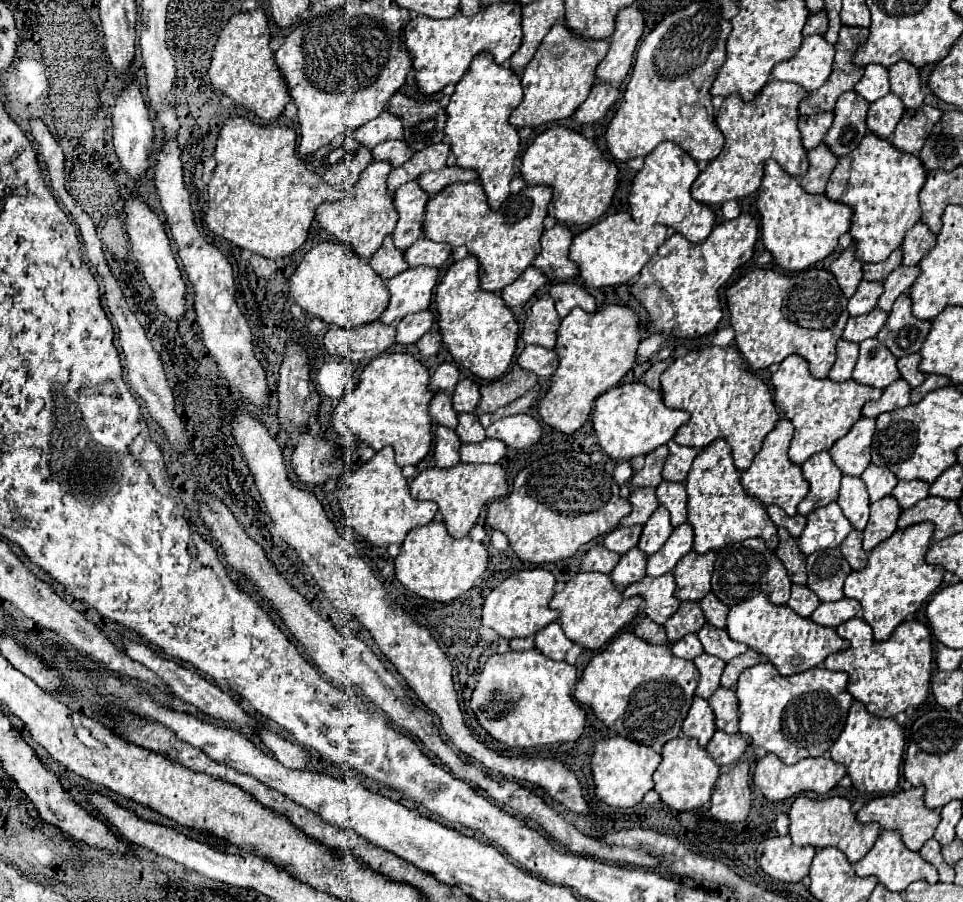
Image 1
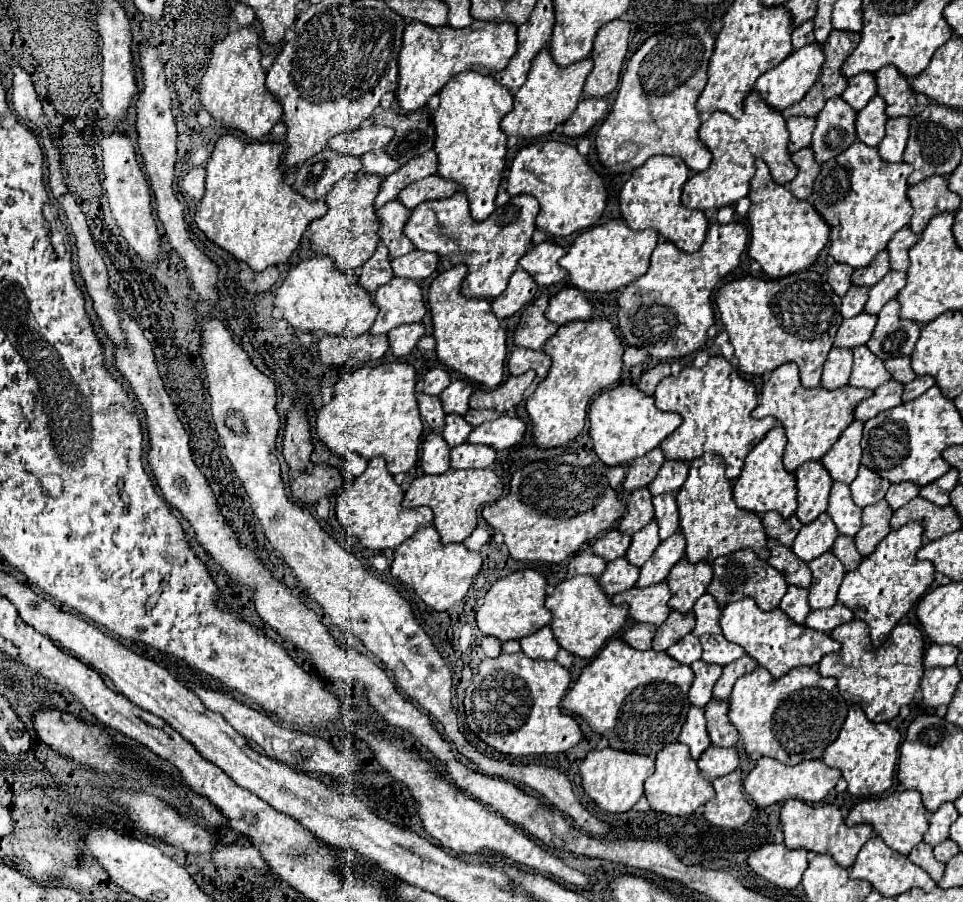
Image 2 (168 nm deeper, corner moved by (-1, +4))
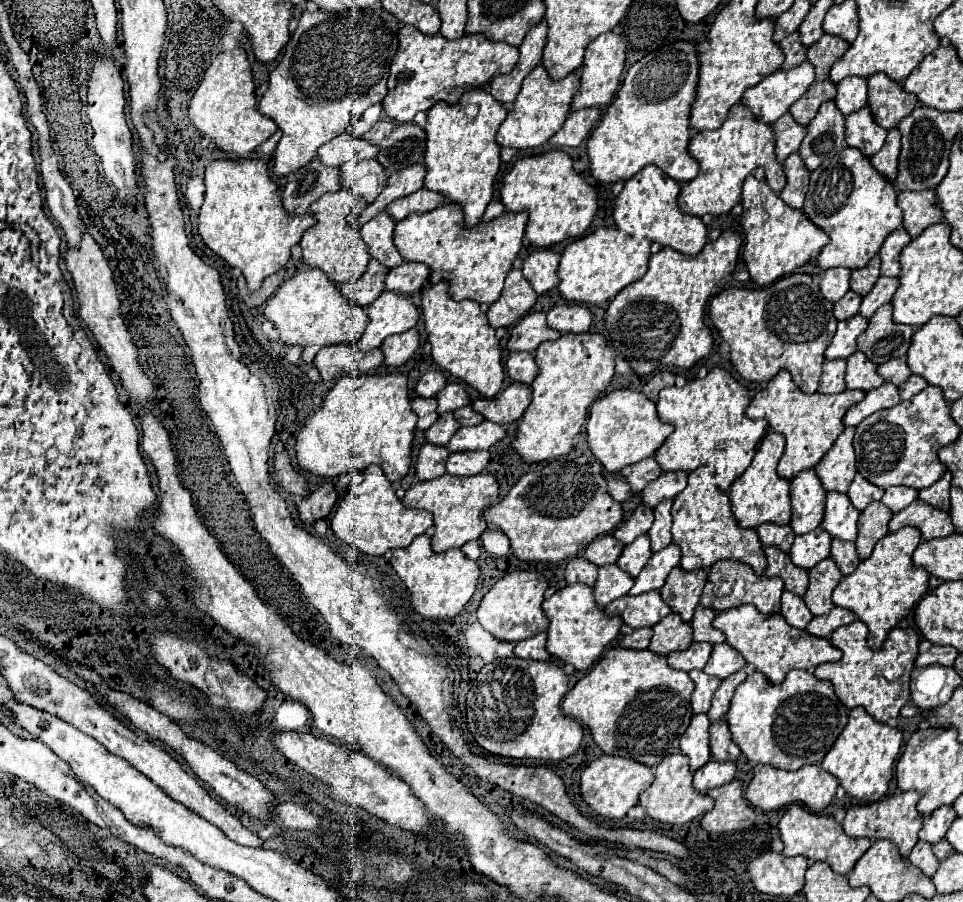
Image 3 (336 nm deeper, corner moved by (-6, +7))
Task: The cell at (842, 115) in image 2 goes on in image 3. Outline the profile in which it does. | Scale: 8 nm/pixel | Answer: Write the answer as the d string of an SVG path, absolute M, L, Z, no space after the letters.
M829 100L829 102L823 102L817 116L809 122L807 126L807 136L803 138L801 142L801 148L799 148L799 156L803 158L805 166L809 170L815 170L823 160L827 160L829 156L841 152L845 148L845 116L837 110L835 102Z

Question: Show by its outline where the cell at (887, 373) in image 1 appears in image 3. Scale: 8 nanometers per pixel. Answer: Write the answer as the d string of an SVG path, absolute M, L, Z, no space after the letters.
M855 352L853 356L847 358L847 374L845 374L847 388L869 392L881 386L883 382L885 380L877 374L877 366L871 360L867 360L861 352Z

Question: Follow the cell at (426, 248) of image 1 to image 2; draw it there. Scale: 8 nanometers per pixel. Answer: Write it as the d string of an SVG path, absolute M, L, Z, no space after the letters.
M416 249L416 251L412 251L404 257L394 259L392 269L394 269L396 277L408 277L408 279L422 281L422 279L430 277L436 271L438 261L440 261L440 255Z

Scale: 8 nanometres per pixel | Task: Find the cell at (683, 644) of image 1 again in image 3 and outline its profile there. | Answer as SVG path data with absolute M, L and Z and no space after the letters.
M699 642L699 644L691 644L687 650L683 652L673 652L669 654L667 658L667 664L673 668L673 670L683 670L683 672L689 672L693 668L703 668L711 656L711 644L707 642Z

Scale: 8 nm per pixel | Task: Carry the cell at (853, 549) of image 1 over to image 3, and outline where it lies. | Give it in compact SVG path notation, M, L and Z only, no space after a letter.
M833 540L831 544L831 558L835 560L837 568L841 570L841 574L851 574L857 564L859 564L859 556L855 552L855 544L853 542L843 542L843 540Z

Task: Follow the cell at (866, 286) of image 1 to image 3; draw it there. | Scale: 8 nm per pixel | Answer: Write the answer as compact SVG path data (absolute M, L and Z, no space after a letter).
M847 292L835 306L833 306L833 316L837 320L847 320L847 316L855 316L861 304L861 296L857 296L855 292Z

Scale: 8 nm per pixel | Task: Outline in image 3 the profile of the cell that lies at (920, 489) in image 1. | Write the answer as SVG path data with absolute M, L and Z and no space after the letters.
M893 486L887 488L881 502L891 508L891 512L901 512L903 508L907 508L913 500L917 498L917 490L915 488L907 488L907 486Z

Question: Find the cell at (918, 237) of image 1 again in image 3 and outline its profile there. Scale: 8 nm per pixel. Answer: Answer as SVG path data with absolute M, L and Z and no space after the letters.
M899 228L893 234L889 234L879 250L881 258L881 276L899 276L901 266L899 266L899 252L909 244L909 234Z

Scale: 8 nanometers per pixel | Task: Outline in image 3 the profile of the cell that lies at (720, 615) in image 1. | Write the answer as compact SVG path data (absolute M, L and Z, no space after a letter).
M701 604L695 608L695 616L691 620L693 642L709 642L709 644L721 644L721 642L725 642L723 632L715 630L711 626L713 618L715 618L715 612L711 608L705 608Z

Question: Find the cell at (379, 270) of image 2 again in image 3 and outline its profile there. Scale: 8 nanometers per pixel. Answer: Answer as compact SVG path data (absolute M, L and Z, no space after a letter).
M369 260L367 272L361 278L357 278L357 280L345 282L341 286L341 292L353 306L367 308L383 292L385 276L387 276L387 268L383 268L377 260Z

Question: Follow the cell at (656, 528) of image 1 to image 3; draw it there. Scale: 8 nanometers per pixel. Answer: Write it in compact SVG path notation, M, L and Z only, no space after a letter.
M643 534L643 536L639 536L639 540L635 540L623 548L623 552L615 564L619 568L623 568L625 572L629 572L629 576L635 578L643 570L643 566L647 564L649 558L651 558L649 538Z

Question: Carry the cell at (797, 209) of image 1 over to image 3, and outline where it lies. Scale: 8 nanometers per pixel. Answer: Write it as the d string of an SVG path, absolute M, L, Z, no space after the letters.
M757 168L747 176L741 190L741 228L745 236L743 244L743 262L749 270L751 282L759 288L773 284L775 280L793 274L797 268L809 262L813 254L817 254L829 240L801 210L789 208L765 182L763 170Z

